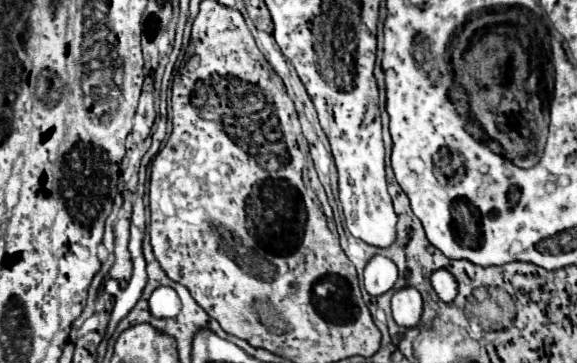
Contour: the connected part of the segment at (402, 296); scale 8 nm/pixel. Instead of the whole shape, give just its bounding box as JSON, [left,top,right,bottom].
[392,287,424,327]

